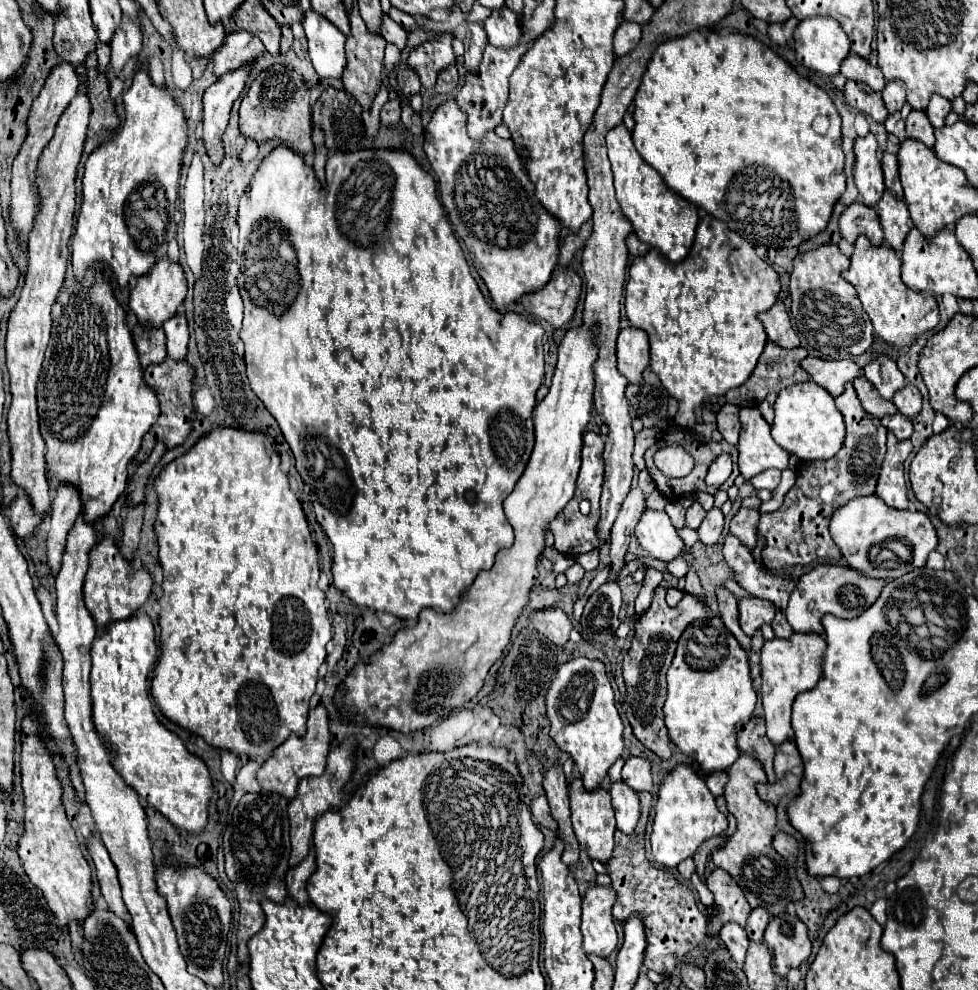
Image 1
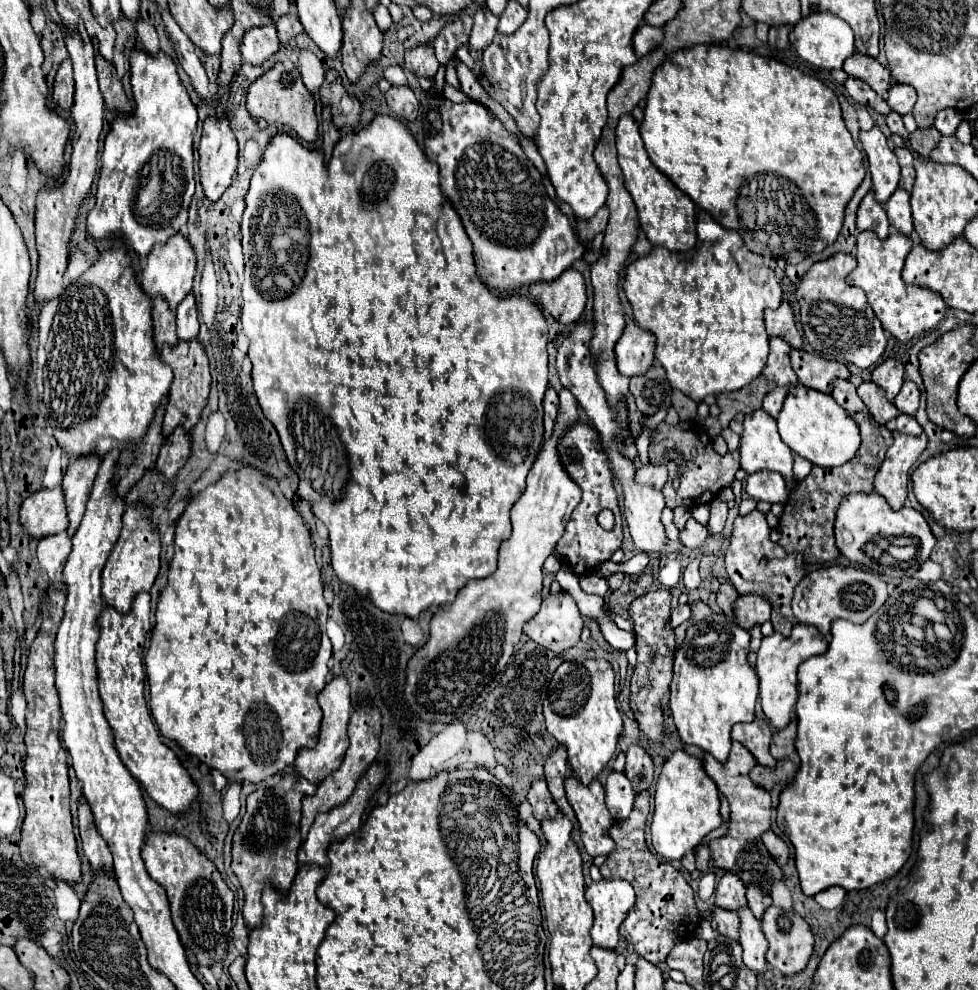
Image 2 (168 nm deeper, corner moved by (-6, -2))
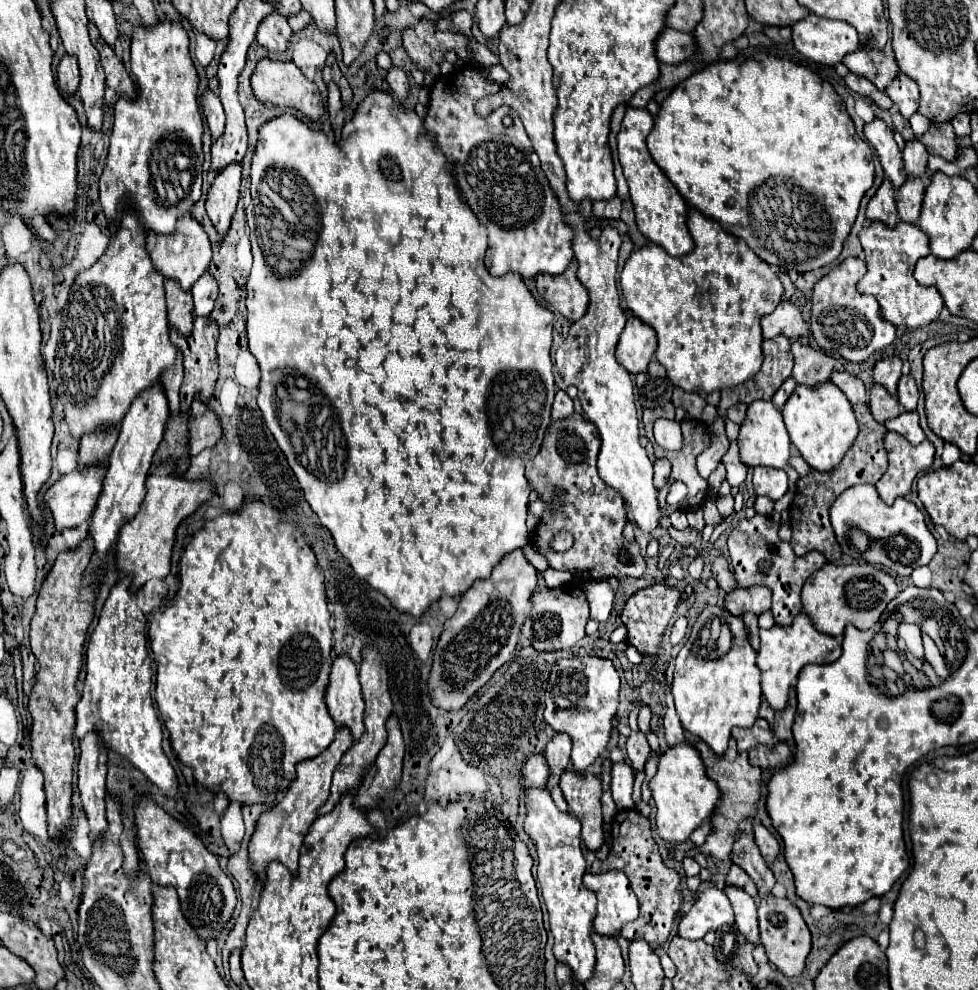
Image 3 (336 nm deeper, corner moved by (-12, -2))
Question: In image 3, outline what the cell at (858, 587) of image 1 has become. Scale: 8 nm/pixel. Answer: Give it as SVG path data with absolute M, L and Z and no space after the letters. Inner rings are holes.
M824 564L806 580L802 590L802 606L820 632L840 638L844 636L844 628L848 624L856 626L858 630L868 630L874 626L888 602L892 602L898 592L896 580L872 564Z

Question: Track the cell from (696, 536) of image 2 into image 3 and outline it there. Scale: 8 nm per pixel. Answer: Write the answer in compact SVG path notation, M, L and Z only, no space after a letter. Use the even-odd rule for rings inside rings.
M668 528L668 534L672 540L676 540L682 546L690 546L696 544L696 540L700 538L700 534L694 528L686 528L686 530L676 530L676 528Z

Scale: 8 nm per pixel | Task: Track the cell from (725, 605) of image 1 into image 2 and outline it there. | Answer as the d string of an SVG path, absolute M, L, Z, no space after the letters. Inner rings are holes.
M724 582L718 590L718 606L720 610L734 620L734 602L740 598L740 594L736 592L736 588L730 582Z

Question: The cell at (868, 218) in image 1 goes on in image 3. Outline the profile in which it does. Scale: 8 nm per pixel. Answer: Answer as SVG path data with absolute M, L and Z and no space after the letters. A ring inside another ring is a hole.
M884 178L882 186L878 192L872 196L866 208L866 218L868 220L880 220L886 226L896 226L898 224L898 212L896 212L896 200L894 200L894 188L888 178Z

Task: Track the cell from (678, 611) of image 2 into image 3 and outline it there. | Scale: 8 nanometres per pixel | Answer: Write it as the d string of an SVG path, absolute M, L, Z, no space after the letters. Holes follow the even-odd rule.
M680 616L680 618L674 622L672 634L670 634L672 646L676 646L678 642L682 642L682 638L684 638L684 634L686 634L686 626L688 626L688 618L686 618L686 616Z

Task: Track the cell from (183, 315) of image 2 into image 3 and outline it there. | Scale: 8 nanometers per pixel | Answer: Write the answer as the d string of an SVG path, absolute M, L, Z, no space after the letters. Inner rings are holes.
M208 270L192 286L192 296L194 296L194 316L204 316L204 318L210 316L214 300L218 296L218 284Z

